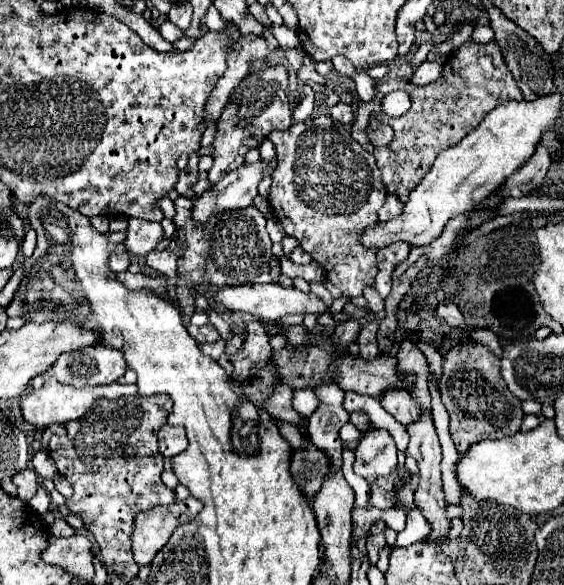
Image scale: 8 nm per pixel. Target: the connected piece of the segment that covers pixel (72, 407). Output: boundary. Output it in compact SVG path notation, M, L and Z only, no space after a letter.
M49 378L39 390L33 390L27 396L23 396L19 400L19 406L21 406L25 422L29 422L39 434L43 434L45 428L51 426L51 424L65 424L65 422L81 418L95 404L95 400L101 398L101 396L105 396L109 400L115 400L119 396L135 396L135 394L137 394L137 386L135 384L121 386L121 384L113 382L113 384L95 386L95 388L73 388L73 386L65 386L65 384L59 384L57 380Z

